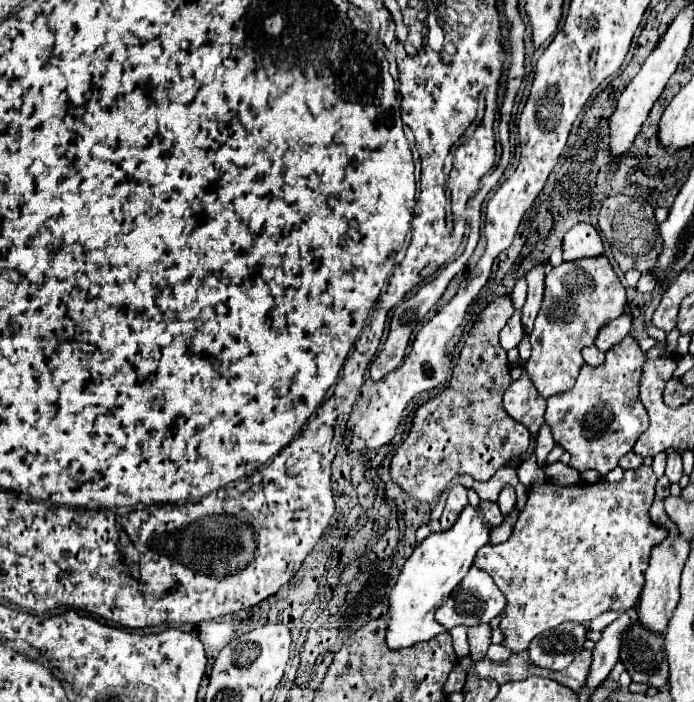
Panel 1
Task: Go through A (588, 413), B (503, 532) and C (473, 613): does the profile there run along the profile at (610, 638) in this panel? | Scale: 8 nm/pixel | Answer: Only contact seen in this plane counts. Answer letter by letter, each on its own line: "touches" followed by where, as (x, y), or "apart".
A: apart
B: apart
C: apart

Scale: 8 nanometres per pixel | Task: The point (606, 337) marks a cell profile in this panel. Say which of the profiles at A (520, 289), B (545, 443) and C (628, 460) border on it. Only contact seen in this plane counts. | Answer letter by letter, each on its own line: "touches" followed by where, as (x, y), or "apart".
A: apart
B: apart
C: apart

